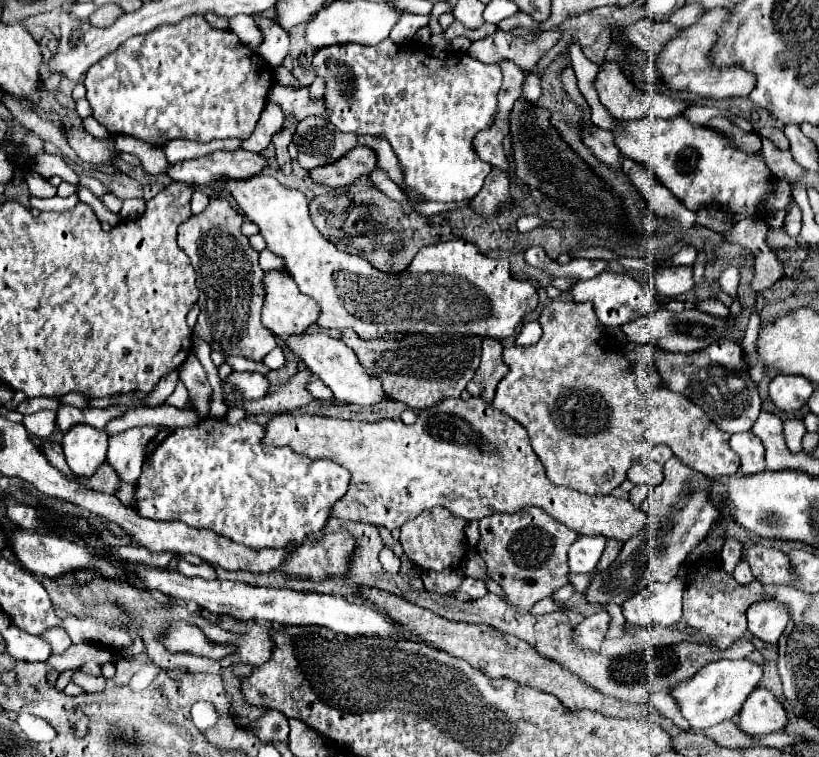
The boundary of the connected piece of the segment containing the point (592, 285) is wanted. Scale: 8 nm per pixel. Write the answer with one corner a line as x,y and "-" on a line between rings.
603,271
603,273
595,275
595,277
589,279
589,281
577,283
577,285
571,289
571,293
573,293
573,299
575,299
577,303
585,303
585,301
587,301
587,303
593,303
597,319
603,323
599,325
600,329
608,335
610,334
611,338
620,345
624,344
625,336
621,332
621,329
617,327
623,325
623,323
635,321
635,319
639,319
639,317
643,317
643,315
653,313
653,311
655,311
655,303
657,303
657,299
655,299
657,295
655,295
653,289
645,289
641,283
633,281
633,279
627,277
627,275
617,275
617,273
609,273
609,271

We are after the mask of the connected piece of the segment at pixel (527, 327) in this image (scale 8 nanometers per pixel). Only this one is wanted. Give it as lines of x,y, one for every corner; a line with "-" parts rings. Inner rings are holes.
539,321
526,322
521,329
521,333
517,335
517,346
525,347
534,345
542,336
542,328

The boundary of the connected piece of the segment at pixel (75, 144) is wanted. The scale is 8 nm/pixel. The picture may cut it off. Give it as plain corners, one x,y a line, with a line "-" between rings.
65,129
65,135
73,151
87,163
93,163
93,165
107,163
111,155
117,155
113,149
113,139
99,141
99,139
93,139
89,133
77,131
77,129

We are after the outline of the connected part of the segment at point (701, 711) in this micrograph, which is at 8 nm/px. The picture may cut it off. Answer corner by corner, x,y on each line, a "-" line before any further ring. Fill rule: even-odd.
747,659
741,661
715,661
703,667
695,679
681,683
673,689
673,697
677,699
683,717
689,721
693,731
703,731
707,727
713,727
725,719
735,719
739,715
743,703
751,695
751,691
757,689
759,681
763,677
763,669

